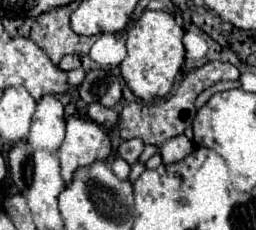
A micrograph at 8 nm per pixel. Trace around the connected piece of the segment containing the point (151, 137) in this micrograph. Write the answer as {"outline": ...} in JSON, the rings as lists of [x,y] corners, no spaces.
{"outline":[[[208,62],[208,64],[188,72],[184,76],[184,80],[180,82],[178,90],[168,100],[164,100],[162,104],[152,104],[152,106],[144,106],[142,102],[126,104],[120,112],[120,136],[124,140],[140,138],[144,144],[154,144],[160,148],[168,138],[182,134],[184,128],[192,124],[192,120],[196,116],[194,100],[202,90],[210,88],[212,84],[216,84],[220,80],[238,80],[238,76],[240,76],[240,70],[228,62]]]}

